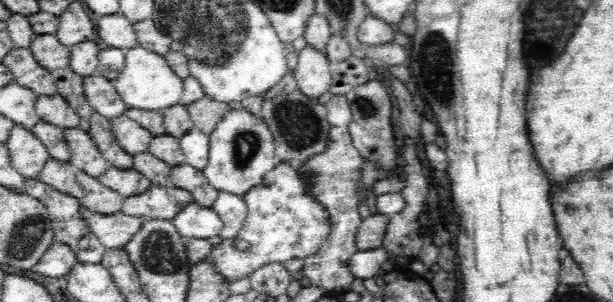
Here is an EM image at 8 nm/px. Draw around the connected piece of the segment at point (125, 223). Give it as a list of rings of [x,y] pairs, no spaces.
[[[81,205],[81,216],[90,231],[106,248],[124,248],[145,221],[140,216],[129,216],[123,212],[97,213]]]

